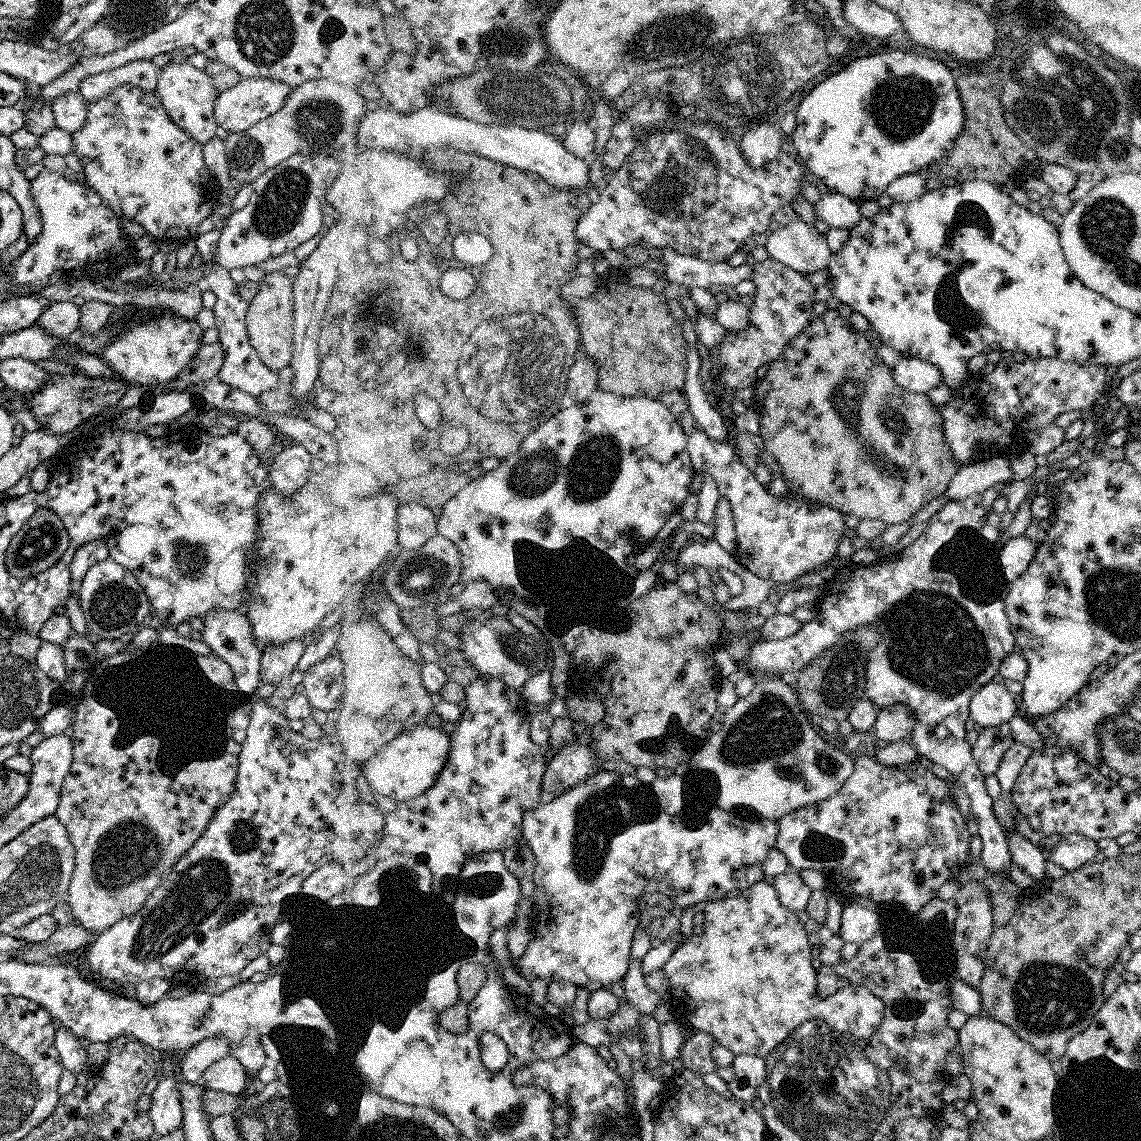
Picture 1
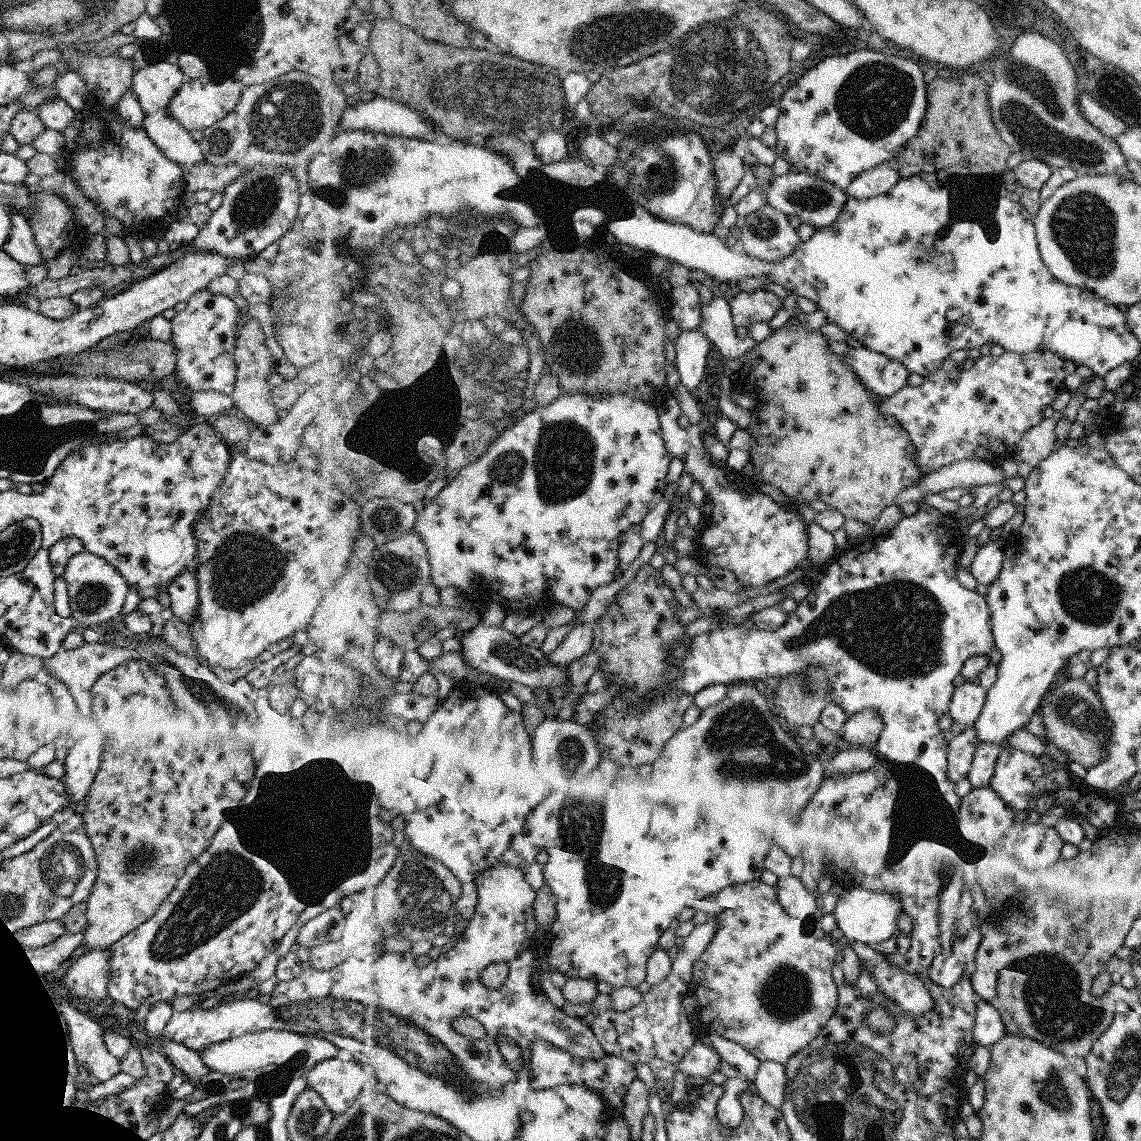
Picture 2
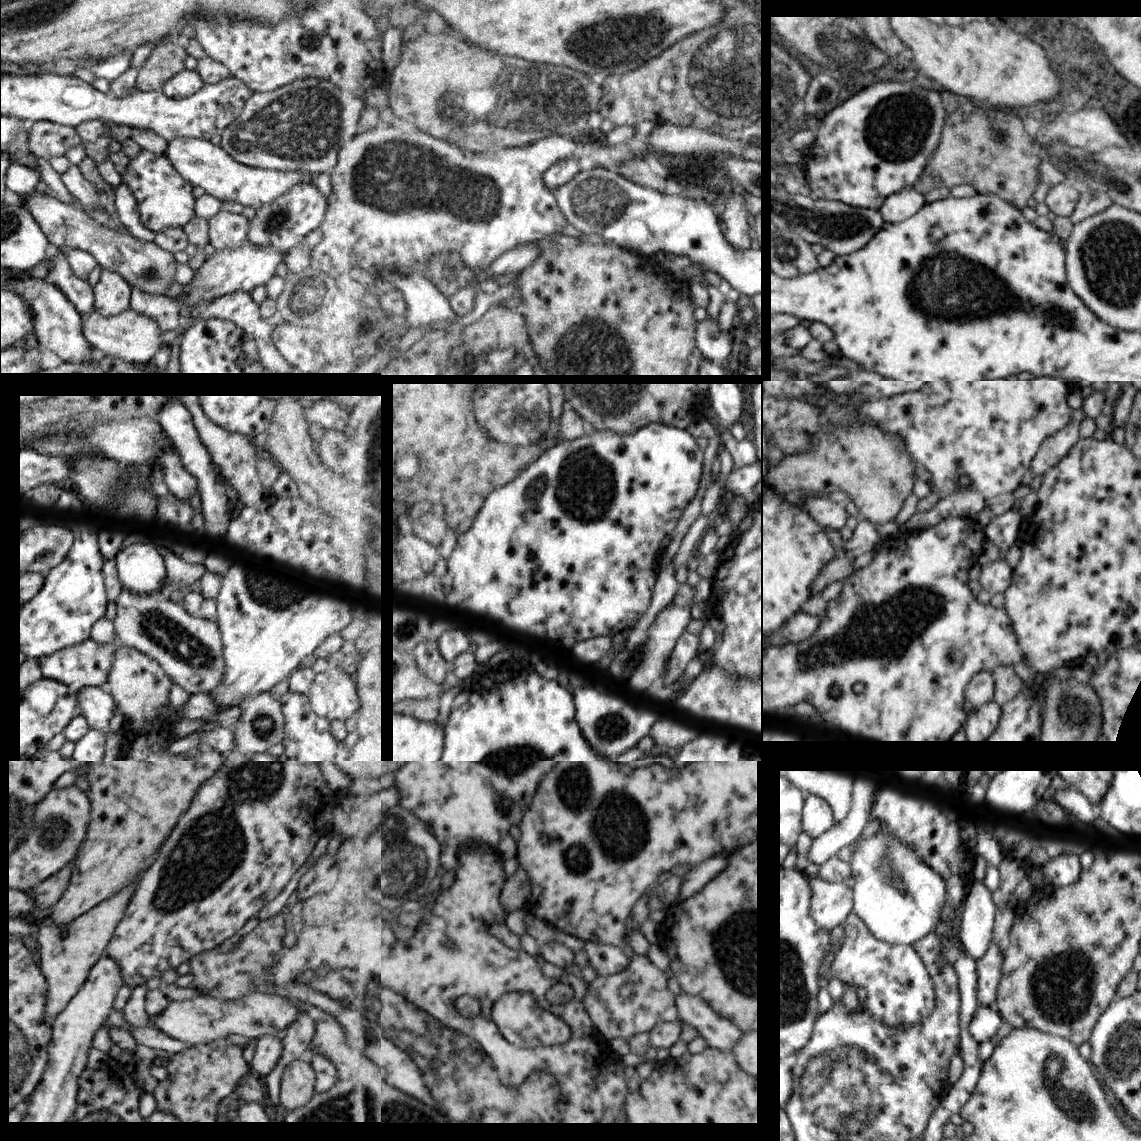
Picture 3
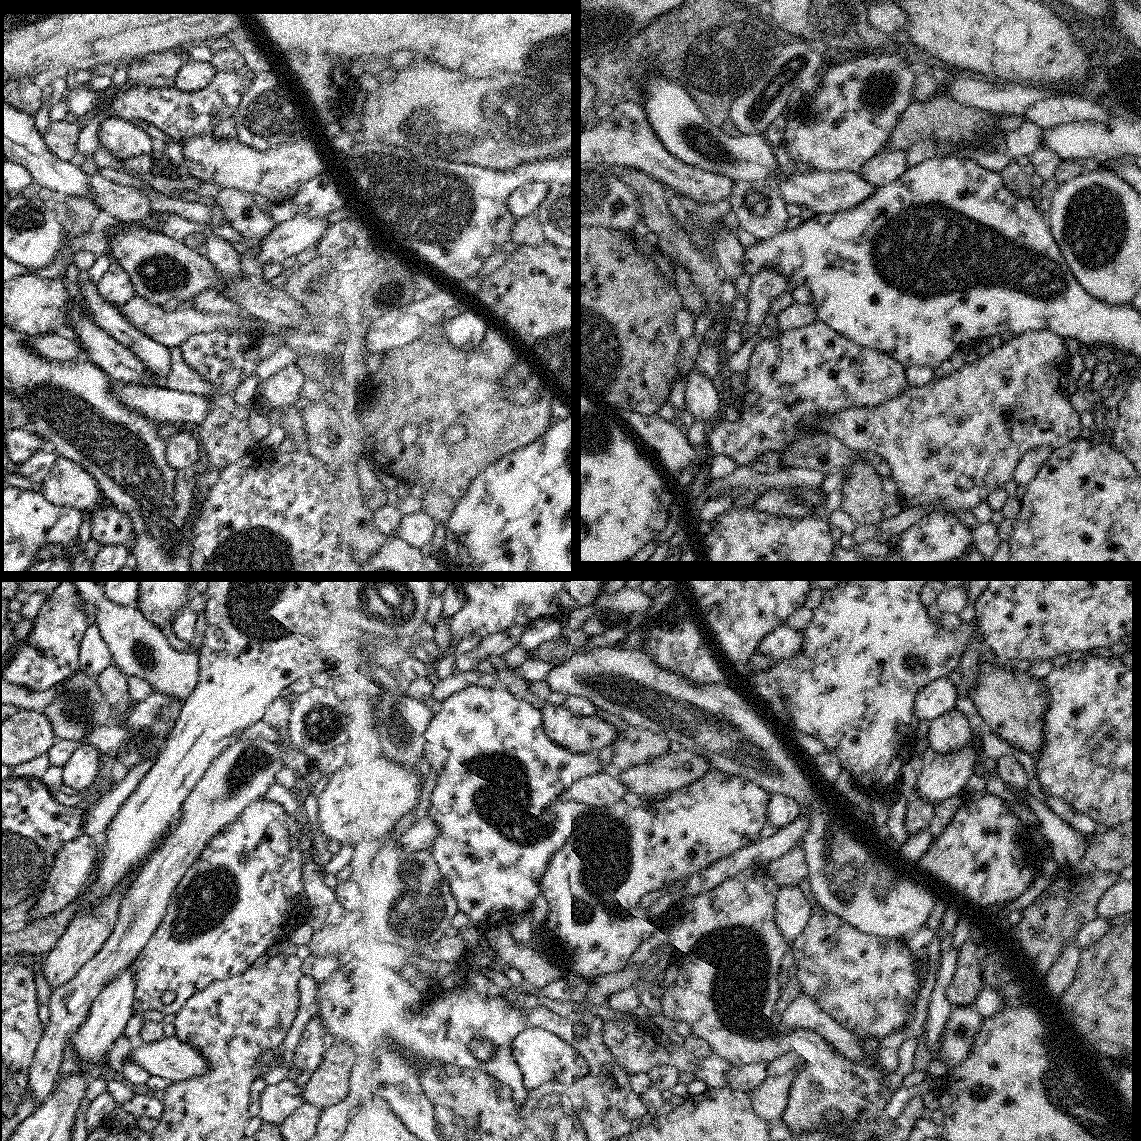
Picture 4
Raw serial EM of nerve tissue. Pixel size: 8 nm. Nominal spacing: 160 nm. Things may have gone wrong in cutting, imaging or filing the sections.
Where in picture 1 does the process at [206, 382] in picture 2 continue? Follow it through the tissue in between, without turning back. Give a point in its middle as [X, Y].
[241, 369]

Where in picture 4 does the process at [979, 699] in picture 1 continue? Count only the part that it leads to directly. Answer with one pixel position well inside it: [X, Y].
[950, 733]

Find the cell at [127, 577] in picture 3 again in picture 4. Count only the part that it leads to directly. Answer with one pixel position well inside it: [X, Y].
[121, 587]

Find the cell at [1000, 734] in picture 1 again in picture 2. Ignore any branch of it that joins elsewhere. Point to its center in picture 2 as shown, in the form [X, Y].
[963, 749]

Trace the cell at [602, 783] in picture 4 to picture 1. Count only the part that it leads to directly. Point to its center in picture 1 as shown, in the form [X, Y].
[675, 794]

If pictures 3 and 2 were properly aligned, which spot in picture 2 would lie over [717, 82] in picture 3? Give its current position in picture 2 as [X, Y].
[696, 78]

